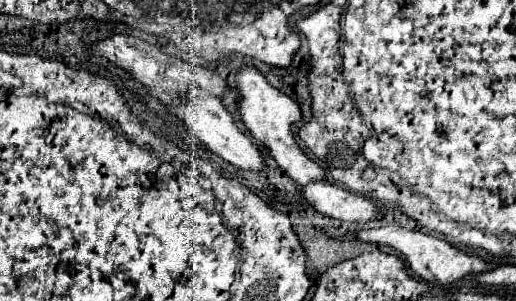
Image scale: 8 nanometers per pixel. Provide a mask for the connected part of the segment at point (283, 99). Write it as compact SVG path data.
M243 67L237 73L237 93L241 95L241 103L239 103L239 113L241 119L245 123L245 127L251 131L251 135L265 143L265 147L269 149L271 157L277 161L277 165L297 183L297 185L307 185L311 181L323 181L323 169L311 161L309 157L305 157L305 153L301 151L301 147L295 143L295 135L293 135L293 125L299 123L303 119L301 115L301 107L287 95L283 95L281 91L277 91L275 87L271 87L265 77L255 69L255 67Z

